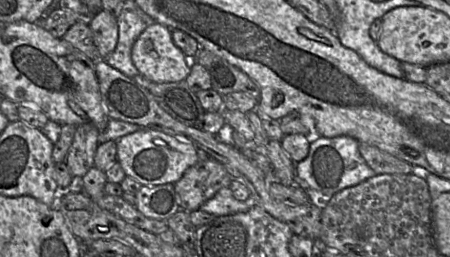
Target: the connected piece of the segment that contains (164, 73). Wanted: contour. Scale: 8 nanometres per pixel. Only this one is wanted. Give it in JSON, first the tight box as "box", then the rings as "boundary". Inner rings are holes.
{"box":[131,23,191,83],"boundary":[[[159,23],[140,34],[131,58],[139,74],[155,83],[185,81],[191,71],[190,59],[174,44],[171,29]]]}

